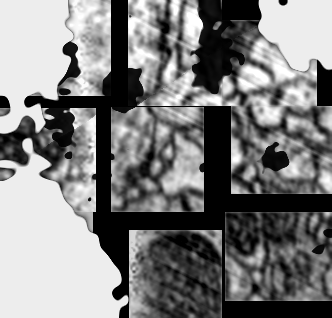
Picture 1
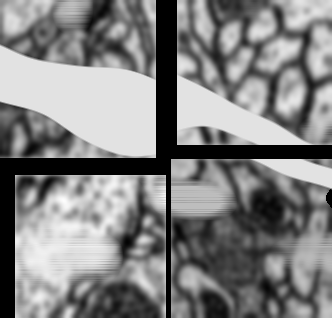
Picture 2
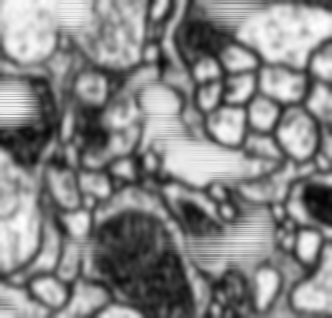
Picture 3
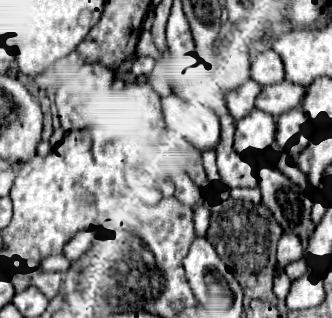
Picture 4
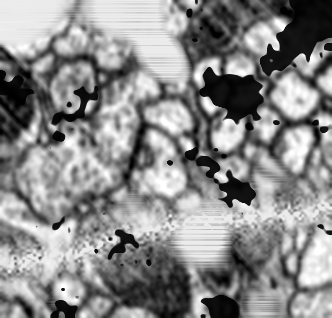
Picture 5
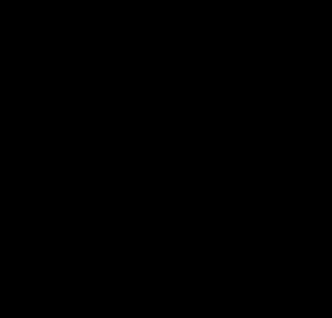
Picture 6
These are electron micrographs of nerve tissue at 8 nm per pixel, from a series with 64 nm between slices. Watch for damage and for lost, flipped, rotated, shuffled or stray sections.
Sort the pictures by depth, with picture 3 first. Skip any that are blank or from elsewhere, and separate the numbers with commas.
3, 1, 5, 4, 2

